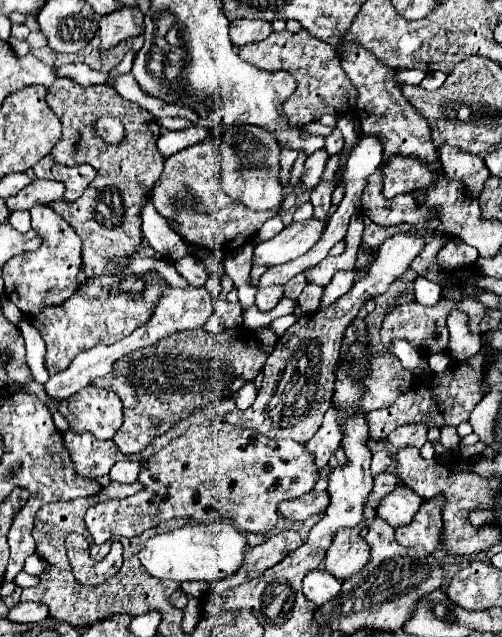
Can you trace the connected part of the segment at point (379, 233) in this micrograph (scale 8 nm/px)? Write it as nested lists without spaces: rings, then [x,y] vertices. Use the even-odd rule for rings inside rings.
[[[365,220],[365,230],[363,230],[363,236],[361,236],[361,242],[363,242],[363,246],[367,246],[371,250],[377,250],[385,242],[385,238],[391,238],[395,234],[405,234],[405,232],[411,232],[409,224],[383,228],[383,226],[373,224],[371,220]]]

